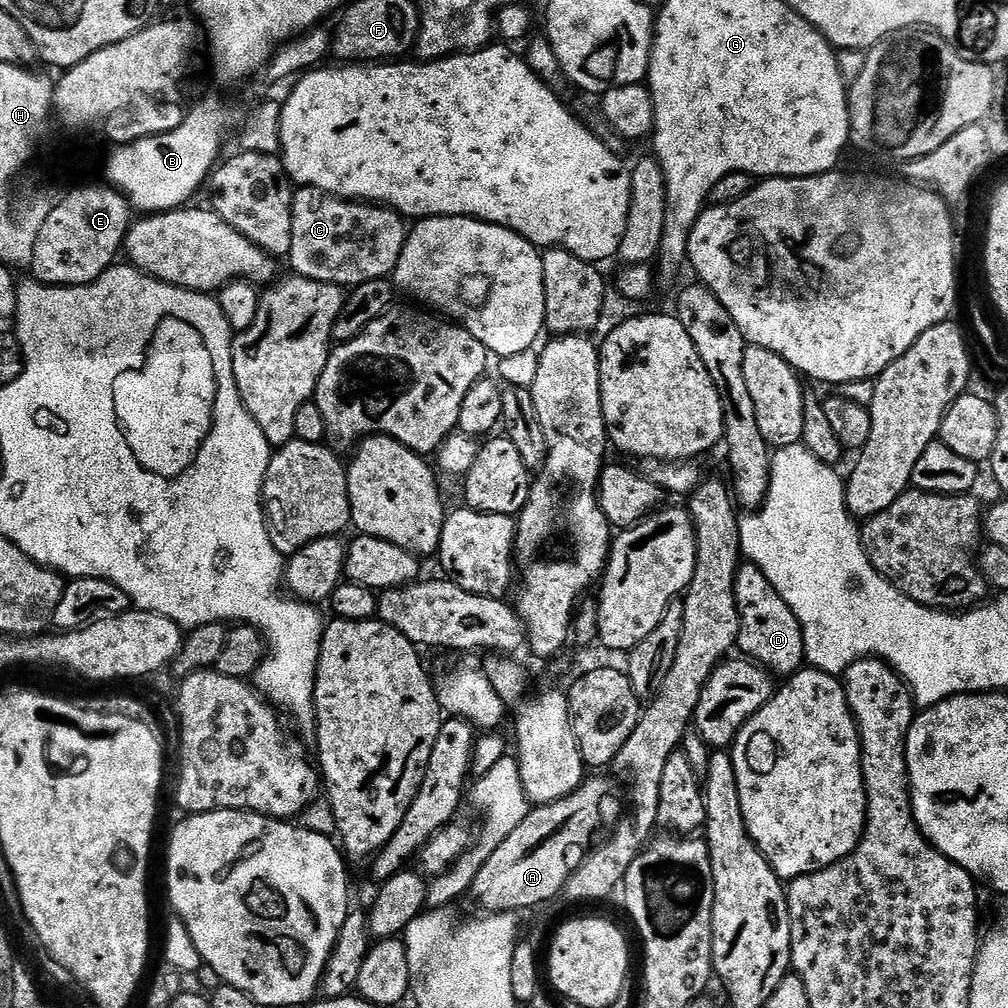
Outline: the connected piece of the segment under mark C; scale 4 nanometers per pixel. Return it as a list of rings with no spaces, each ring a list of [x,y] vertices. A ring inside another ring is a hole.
[[[300,186],[292,197],[292,241],[287,259],[292,260],[291,271],[297,276],[355,286],[391,277],[408,234],[405,217],[392,208],[342,200],[322,194],[318,188]]]

